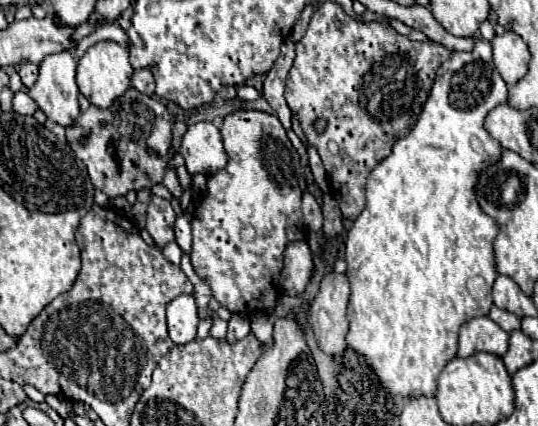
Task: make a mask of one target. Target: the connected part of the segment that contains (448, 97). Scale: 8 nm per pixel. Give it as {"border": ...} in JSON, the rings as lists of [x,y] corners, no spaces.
{"border":[[[475,36],[475,46],[471,52],[453,52],[451,58],[447,62],[443,62],[437,70],[435,82],[431,86],[429,98],[423,104],[421,114],[417,116],[413,128],[409,130],[409,134],[405,138],[399,138],[393,144],[391,154],[381,160],[373,172],[367,176],[367,204],[363,208],[363,212],[359,214],[359,218],[355,220],[353,228],[347,234],[347,250],[345,250],[345,262],[347,262],[347,278],[351,282],[351,298],[349,298],[349,308],[347,308],[347,316],[349,316],[349,334],[347,334],[347,342],[349,348],[353,348],[355,352],[363,354],[367,364],[377,372],[381,384],[385,384],[385,388],[393,394],[401,394],[401,396],[433,396],[435,394],[435,384],[437,384],[437,376],[443,370],[443,366],[455,358],[457,354],[457,336],[459,336],[459,328],[465,320],[471,320],[473,316],[487,316],[491,306],[493,306],[493,298],[491,298],[491,288],[493,282],[497,278],[497,268],[495,268],[495,258],[493,258],[493,240],[499,232],[497,222],[487,216],[475,196],[475,186],[477,180],[481,176],[481,172],[495,164],[497,160],[501,160],[503,148],[497,140],[493,140],[489,136],[489,132],[483,128],[483,120],[485,116],[499,104],[505,104],[509,100],[509,86],[507,82],[501,78],[501,74],[497,72],[495,64],[493,64],[493,56],[491,56],[491,42],[483,40],[481,36]]]}

